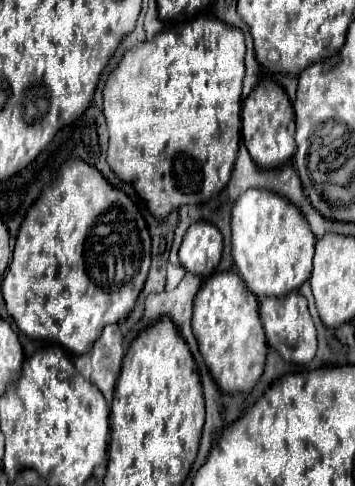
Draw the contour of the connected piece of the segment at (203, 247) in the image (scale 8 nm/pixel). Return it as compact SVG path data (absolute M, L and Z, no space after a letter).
M196 222L188 228L180 246L180 264L190 274L208 278L222 258L222 234L210 222Z

